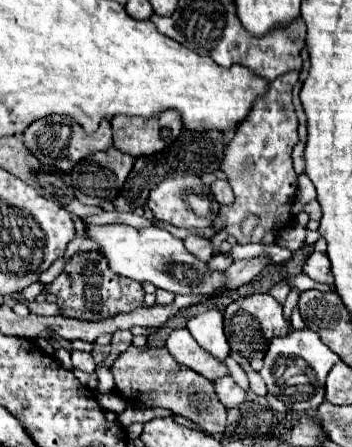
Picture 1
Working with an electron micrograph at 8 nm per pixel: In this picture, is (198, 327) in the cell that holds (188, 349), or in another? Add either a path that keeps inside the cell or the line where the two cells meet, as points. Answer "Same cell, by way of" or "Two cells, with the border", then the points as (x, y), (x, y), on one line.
Two cells, with the border (186, 328), (193, 336), (193, 339), (197, 341), (199, 347), (207, 350), (220, 362), (224, 362)

